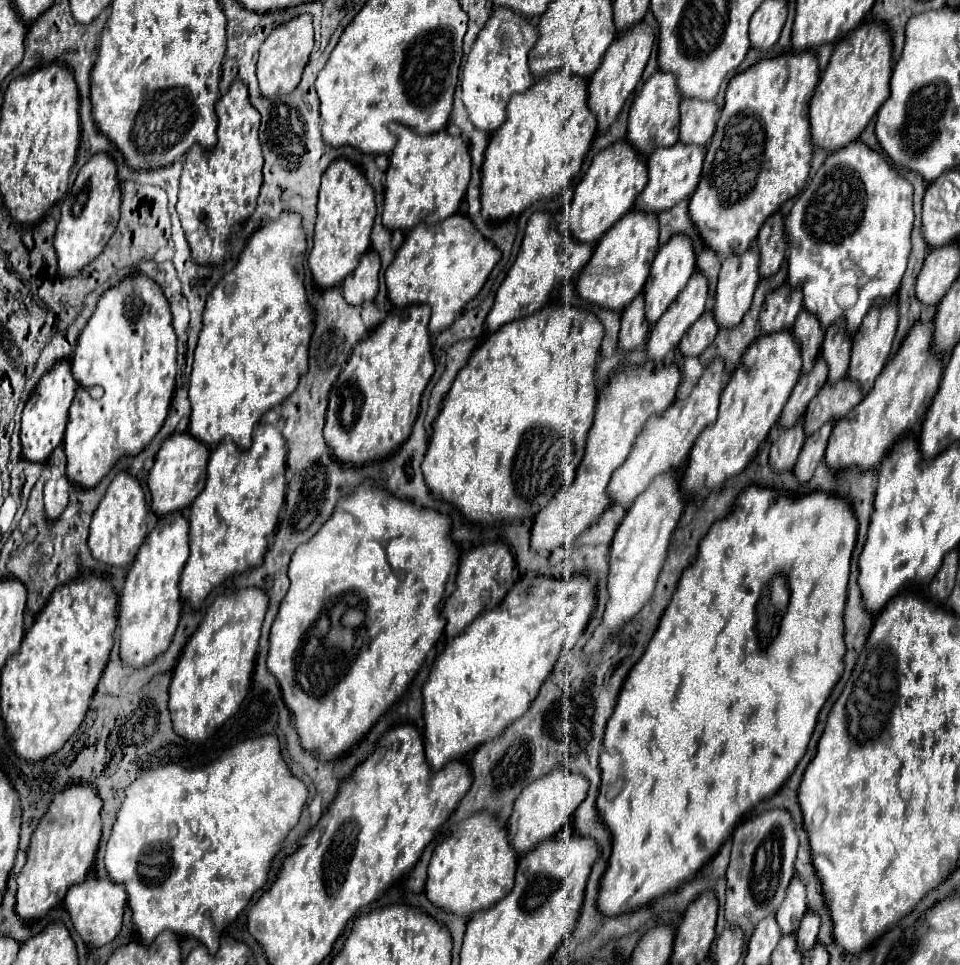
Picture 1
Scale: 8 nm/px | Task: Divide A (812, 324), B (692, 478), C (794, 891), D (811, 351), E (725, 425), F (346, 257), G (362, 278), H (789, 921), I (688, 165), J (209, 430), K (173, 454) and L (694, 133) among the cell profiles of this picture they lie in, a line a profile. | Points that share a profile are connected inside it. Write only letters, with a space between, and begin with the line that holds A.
A D
B E
C H
F
G
I
J
K
L

